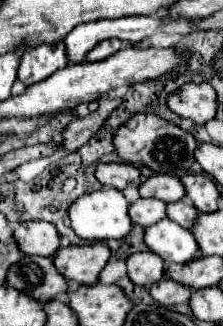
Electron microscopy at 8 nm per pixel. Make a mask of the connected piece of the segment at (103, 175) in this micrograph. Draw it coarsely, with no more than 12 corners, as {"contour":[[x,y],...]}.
{"contour":[[124,162],[98,164],[102,186],[124,190],[140,184],[140,172]]}

